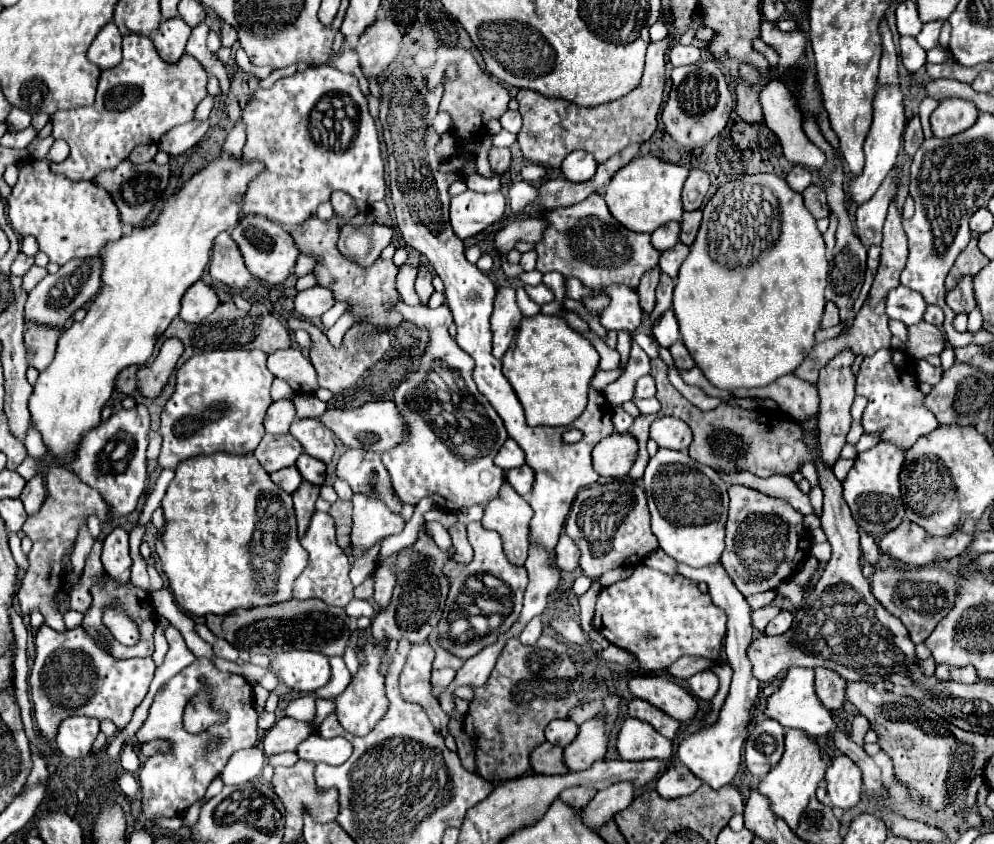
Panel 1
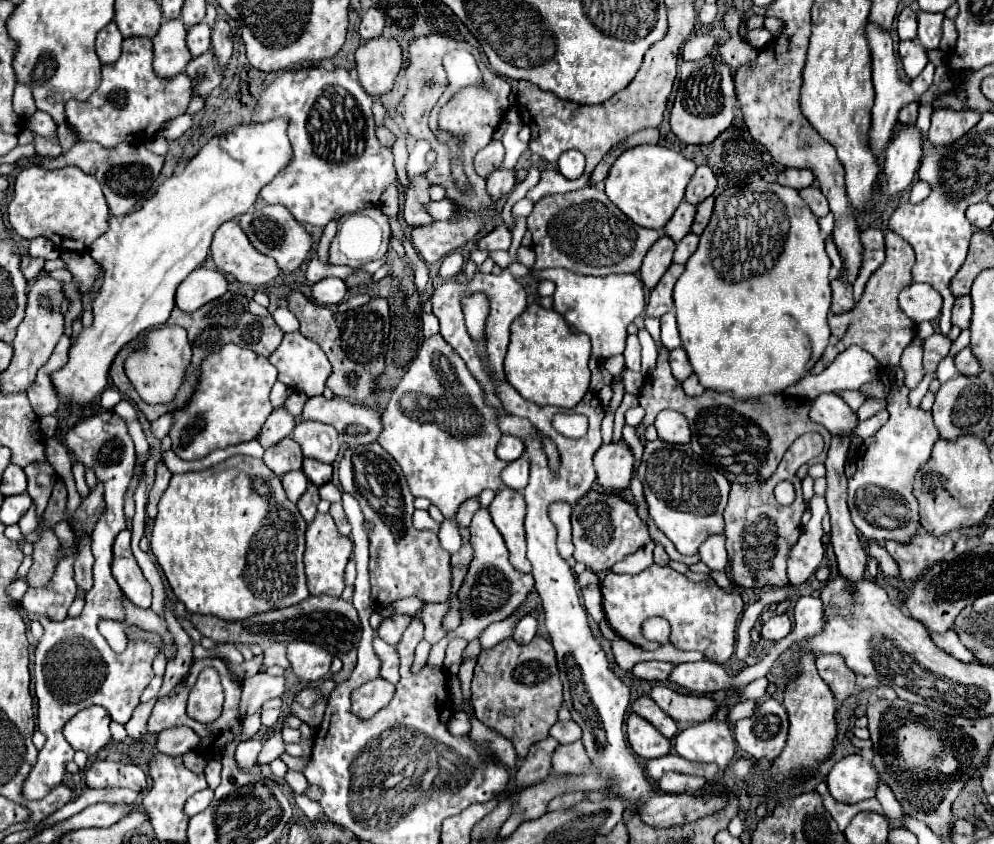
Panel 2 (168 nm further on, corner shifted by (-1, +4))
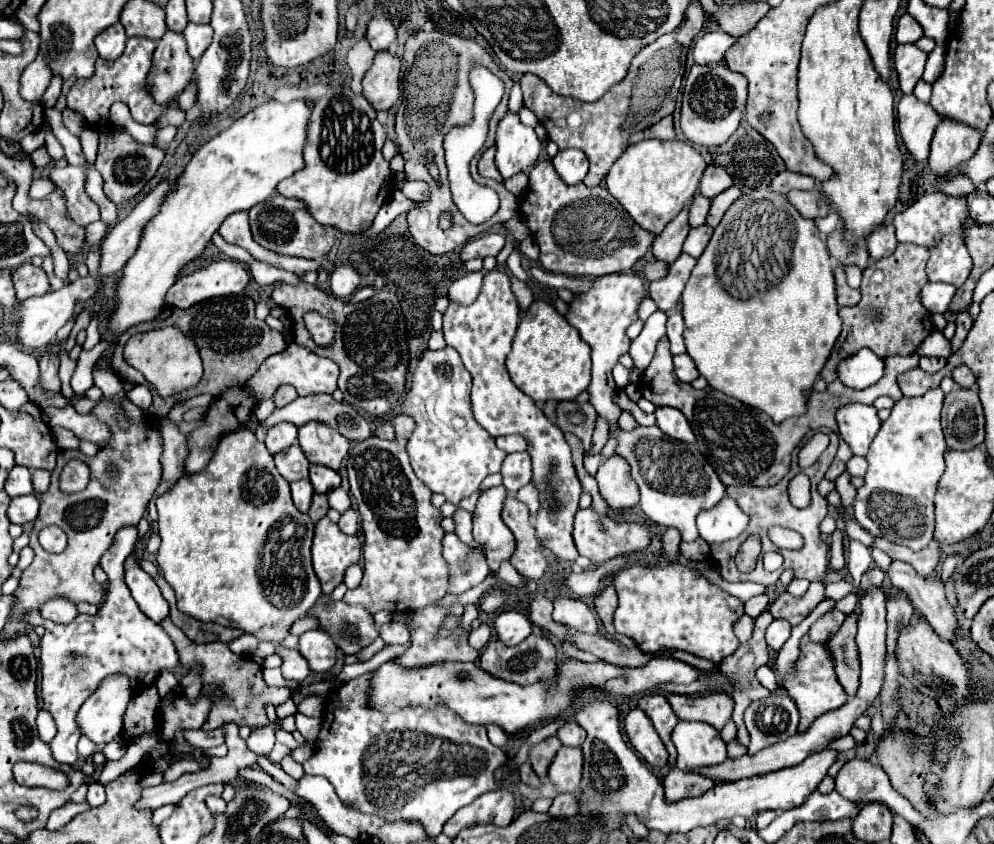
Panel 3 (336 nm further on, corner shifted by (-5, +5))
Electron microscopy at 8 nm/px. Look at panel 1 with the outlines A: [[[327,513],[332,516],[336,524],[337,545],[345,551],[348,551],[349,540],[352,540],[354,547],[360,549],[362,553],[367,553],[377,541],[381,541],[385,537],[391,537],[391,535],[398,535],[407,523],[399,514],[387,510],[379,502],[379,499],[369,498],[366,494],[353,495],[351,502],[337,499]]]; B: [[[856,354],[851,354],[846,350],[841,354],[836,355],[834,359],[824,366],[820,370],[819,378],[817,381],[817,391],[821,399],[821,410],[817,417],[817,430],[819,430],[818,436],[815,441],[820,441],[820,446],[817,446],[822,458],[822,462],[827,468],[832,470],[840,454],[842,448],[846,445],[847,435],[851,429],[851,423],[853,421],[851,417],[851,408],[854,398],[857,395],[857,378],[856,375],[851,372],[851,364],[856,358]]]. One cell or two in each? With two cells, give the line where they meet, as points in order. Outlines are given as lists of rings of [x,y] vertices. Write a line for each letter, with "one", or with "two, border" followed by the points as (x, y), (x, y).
A: two, border (351, 501), (351, 520), (350, 539)
B: one

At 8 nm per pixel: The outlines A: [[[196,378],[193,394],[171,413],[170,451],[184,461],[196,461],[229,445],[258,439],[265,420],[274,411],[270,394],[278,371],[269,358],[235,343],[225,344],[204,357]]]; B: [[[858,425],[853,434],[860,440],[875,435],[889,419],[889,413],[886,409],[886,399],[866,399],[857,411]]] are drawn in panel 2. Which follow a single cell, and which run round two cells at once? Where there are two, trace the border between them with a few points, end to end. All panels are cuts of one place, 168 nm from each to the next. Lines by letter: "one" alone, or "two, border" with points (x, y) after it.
A: one
B: two, border (885, 408), (873, 416), (858, 422)

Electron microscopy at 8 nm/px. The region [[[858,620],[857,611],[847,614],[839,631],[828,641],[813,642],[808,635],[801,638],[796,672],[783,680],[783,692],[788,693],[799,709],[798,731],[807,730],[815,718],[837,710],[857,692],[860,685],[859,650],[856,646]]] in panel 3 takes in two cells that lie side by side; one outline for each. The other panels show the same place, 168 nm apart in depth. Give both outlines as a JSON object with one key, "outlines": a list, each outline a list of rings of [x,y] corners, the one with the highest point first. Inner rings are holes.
{"outlines":[[[[857,611],[847,614],[839,631],[826,641],[835,663],[837,678],[848,697],[853,697],[860,685],[859,650],[856,646],[858,620]]],[[[803,636],[800,640],[800,656],[796,662],[796,672],[783,680],[783,692],[788,693],[795,701],[800,713],[798,731],[807,730],[811,722],[831,710],[837,710],[848,702],[848,694],[837,678],[835,663],[828,650],[826,641],[813,642],[810,636]]]]}

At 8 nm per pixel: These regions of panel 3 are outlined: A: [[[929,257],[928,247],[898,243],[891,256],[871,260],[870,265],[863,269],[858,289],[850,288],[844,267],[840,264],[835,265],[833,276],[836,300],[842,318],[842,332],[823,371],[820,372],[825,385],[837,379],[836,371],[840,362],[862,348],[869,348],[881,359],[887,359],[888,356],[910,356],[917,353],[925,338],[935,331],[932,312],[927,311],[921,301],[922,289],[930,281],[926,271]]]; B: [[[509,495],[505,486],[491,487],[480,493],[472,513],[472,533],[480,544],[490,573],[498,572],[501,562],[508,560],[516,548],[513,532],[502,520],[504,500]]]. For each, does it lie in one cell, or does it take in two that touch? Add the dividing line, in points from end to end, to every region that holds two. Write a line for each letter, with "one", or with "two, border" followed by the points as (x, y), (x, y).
A: two, border (858, 288), (860, 295), (857, 303), (852, 306), (840, 307)
B: one

